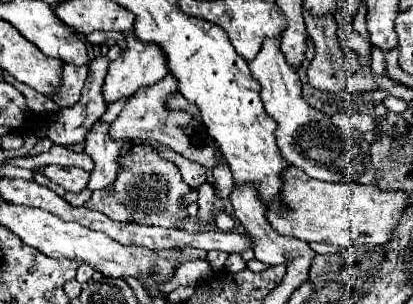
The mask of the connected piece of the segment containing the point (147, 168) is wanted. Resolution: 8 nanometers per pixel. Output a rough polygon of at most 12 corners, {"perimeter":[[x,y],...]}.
{"perimeter":[[148,145],[120,157],[114,191],[84,207],[140,225],[182,227],[190,187]]}

